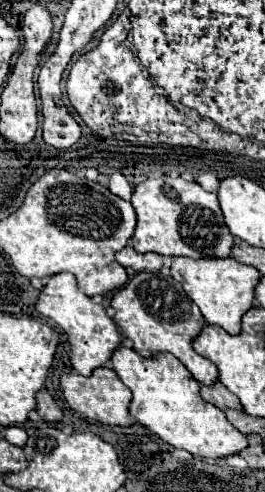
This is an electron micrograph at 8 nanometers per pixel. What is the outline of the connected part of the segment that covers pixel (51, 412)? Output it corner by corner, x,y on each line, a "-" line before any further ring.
45,389
37,391
37,409
35,411
39,413
39,417
43,421
61,421
63,419
61,409
55,405
53,397

